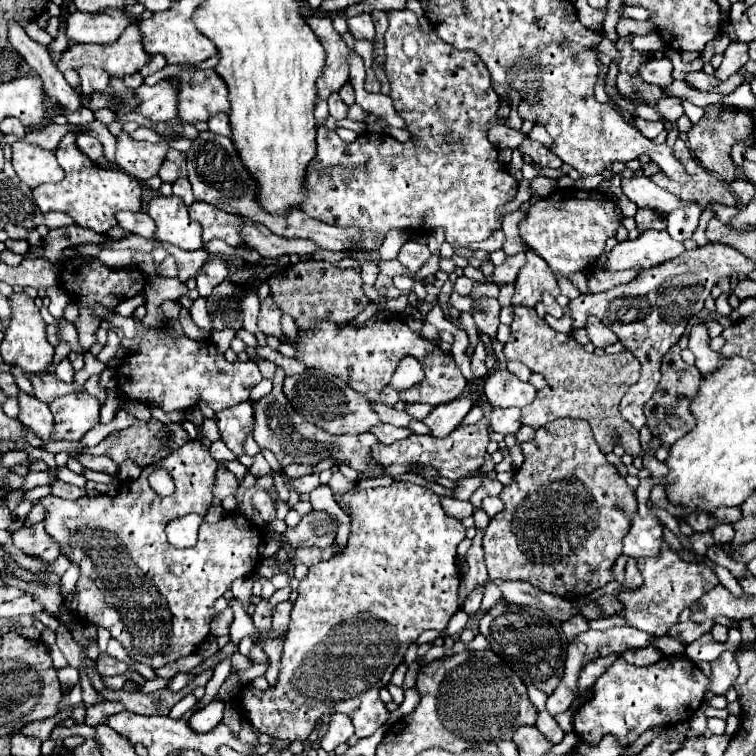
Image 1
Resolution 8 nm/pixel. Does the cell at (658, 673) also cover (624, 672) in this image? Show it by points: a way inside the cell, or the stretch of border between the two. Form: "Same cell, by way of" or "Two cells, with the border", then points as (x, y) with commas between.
Same cell, by way of (652, 670)

